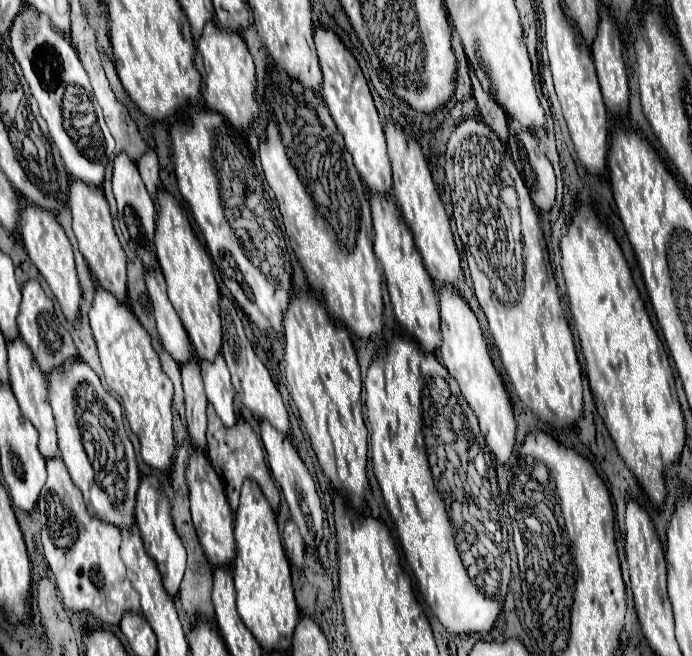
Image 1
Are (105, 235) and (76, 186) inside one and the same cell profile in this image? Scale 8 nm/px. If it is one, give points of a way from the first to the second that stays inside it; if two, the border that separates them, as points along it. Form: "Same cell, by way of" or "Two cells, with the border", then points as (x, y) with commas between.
Same cell, by way of (105, 232), (90, 224)

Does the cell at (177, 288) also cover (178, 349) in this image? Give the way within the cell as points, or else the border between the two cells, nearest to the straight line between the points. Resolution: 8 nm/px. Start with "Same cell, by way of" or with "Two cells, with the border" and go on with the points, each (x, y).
Two cells, with the border (160, 268), (167, 284), (169, 301), (171, 301), (177, 315), (181, 318), (183, 327), (194, 349), (195, 357)

